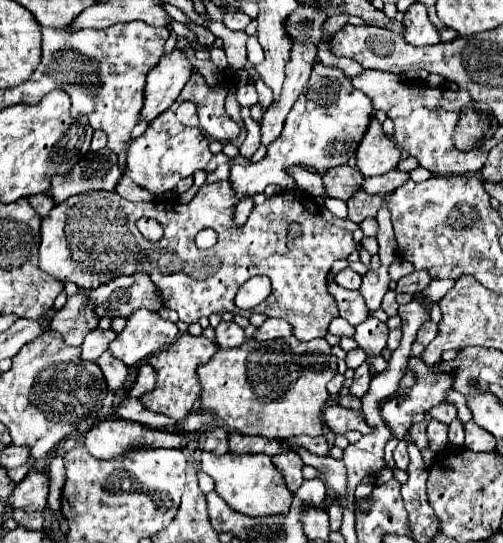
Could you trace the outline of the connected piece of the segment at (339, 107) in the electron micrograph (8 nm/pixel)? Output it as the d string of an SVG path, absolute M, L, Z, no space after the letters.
M315 65L307 85L303 87L299 99L285 119L283 133L267 147L267 155L259 163L233 163L231 183L235 187L237 199L255 193L261 193L269 183L285 189L285 169L293 165L313 167L317 173L323 173L331 167L347 165L347 159L355 155L355 147L367 129L367 123L373 115L371 101L363 91L355 89L343 71L327 65Z

